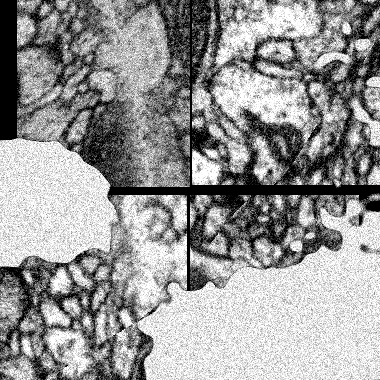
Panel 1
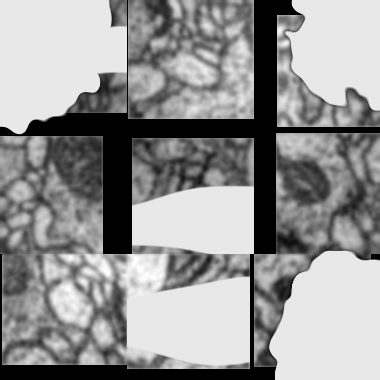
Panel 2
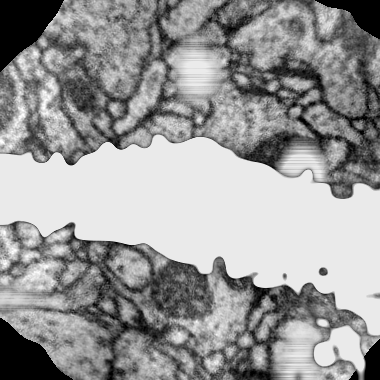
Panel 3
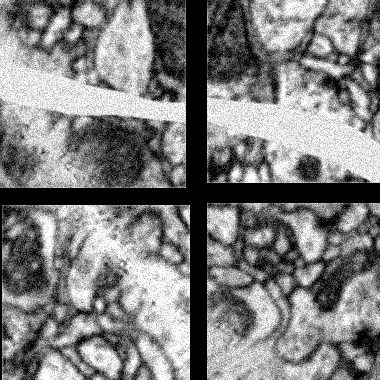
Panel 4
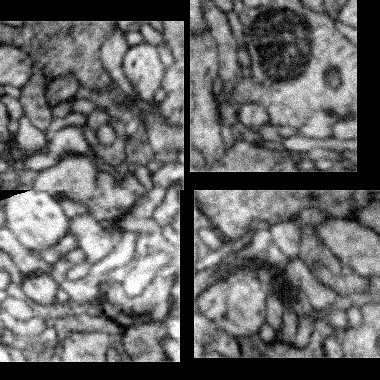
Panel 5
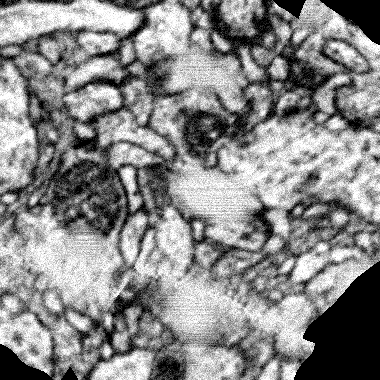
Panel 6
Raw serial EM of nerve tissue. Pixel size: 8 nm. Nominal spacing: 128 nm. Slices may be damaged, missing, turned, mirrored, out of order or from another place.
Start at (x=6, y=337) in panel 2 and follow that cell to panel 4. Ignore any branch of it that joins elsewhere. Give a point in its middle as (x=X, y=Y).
(x=111, y=166)

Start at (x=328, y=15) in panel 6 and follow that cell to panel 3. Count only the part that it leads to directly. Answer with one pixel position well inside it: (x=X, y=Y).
(x=107, y=13)

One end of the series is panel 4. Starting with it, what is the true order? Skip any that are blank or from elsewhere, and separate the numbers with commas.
4, 1, 2, 3, 5, 6

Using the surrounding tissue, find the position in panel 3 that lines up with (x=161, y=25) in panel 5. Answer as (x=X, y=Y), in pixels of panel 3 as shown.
(x=315, y=81)

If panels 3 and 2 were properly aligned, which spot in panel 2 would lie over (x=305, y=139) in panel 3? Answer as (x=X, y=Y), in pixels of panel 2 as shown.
(x=56, y=149)

